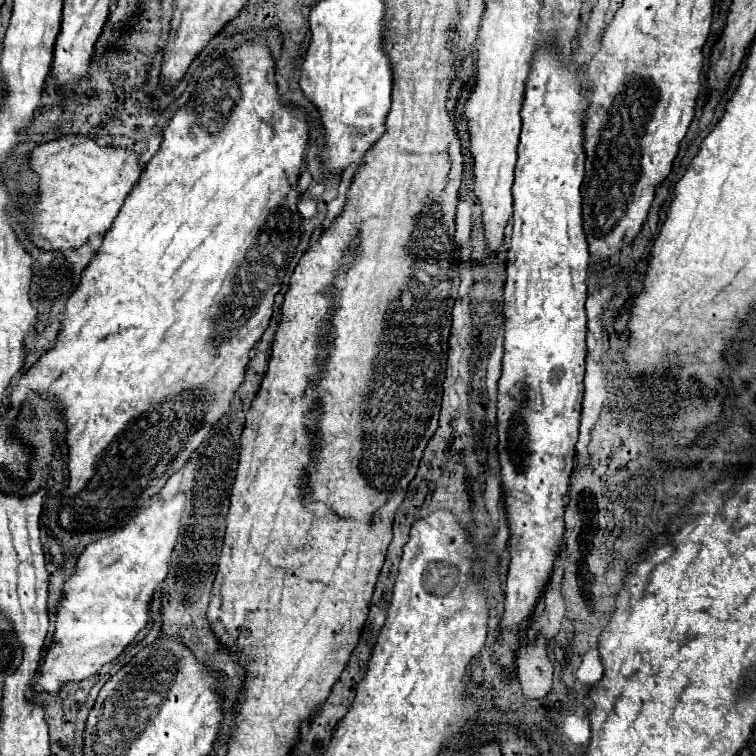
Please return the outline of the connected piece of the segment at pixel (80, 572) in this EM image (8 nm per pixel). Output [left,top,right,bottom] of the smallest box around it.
[36,491,186,693]

